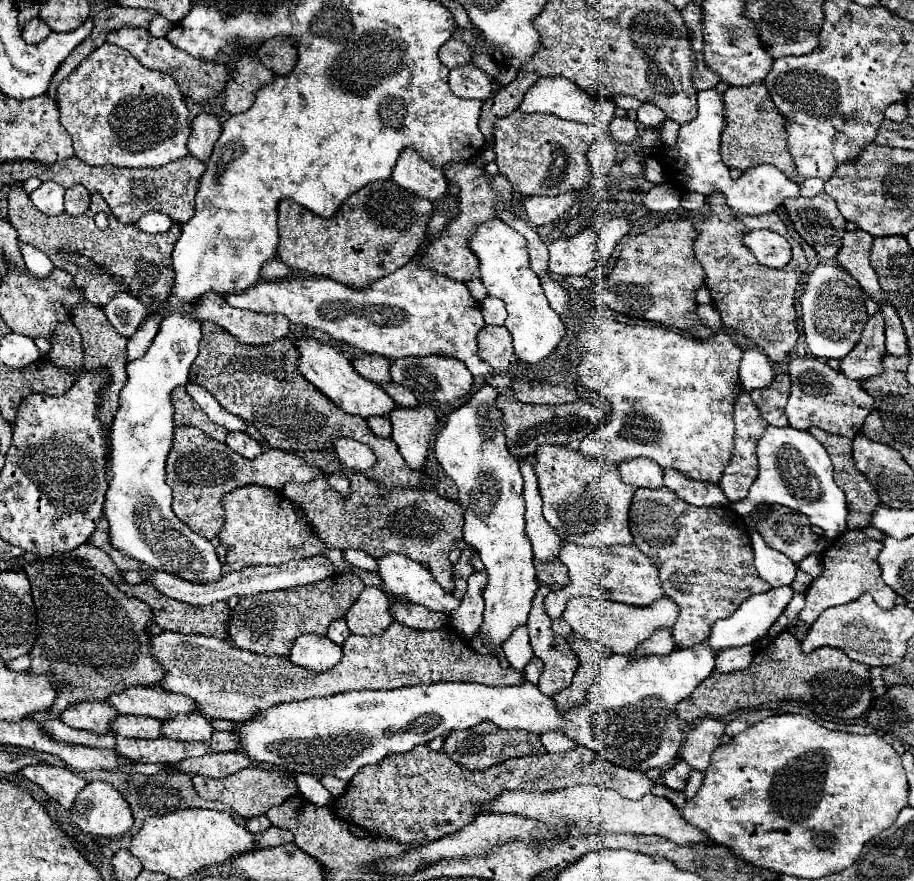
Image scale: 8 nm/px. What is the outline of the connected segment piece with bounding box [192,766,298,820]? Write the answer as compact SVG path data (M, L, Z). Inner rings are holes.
M244 768L236 774L224 776L224 778L210 778L210 776L192 776L192 784L196 788L196 792L206 798L206 800L218 800L228 804L236 814L240 814L242 818L254 818L258 814L266 814L270 810L270 806L282 804L286 798L298 794L298 788L294 784L294 780L290 780L286 776L286 772L274 772L274 770L266 770L266 768Z

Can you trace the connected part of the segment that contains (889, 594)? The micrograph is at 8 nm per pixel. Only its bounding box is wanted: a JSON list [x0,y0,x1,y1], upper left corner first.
[800,530,896,624]

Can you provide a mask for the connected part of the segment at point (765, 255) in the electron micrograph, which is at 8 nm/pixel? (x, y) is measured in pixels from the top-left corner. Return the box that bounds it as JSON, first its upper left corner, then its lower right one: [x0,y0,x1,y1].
[744,230,790,268]

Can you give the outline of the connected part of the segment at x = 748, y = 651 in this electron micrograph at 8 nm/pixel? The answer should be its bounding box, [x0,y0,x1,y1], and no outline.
[715,645,754,674]

